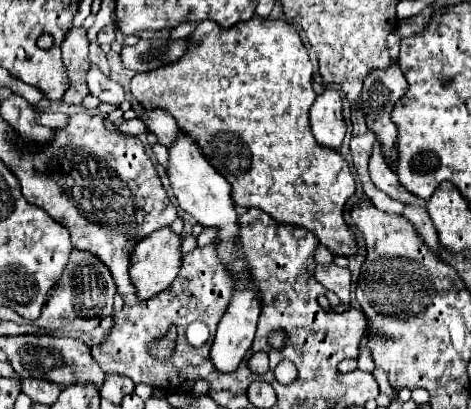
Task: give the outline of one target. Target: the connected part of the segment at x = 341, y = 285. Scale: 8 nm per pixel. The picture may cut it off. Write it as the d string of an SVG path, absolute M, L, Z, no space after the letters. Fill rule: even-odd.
M334 263L330 265L316 265L314 277L320 285L334 291L340 297L340 310L348 309L350 305L351 273L346 267L338 267Z

